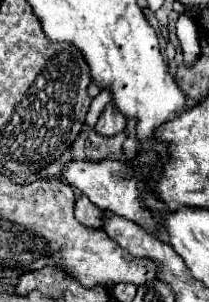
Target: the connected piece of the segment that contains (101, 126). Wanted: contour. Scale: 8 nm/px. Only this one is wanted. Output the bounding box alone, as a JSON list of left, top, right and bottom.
[95,104,127,138]

